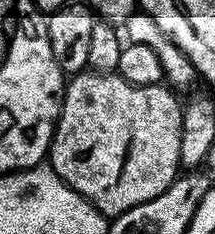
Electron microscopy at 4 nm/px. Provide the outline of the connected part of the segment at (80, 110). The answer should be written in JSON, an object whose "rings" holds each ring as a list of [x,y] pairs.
{"rings":[[[82,72],[72,75],[65,83],[65,99],[61,105],[57,127],[55,128],[53,139],[49,145],[47,155],[48,165],[76,194],[82,194],[99,213],[106,216],[116,216],[127,212],[131,208],[135,208],[139,204],[143,204],[147,200],[155,200],[155,196],[159,196],[169,185],[177,181],[179,171],[182,169],[181,157],[179,156],[179,144],[183,136],[183,116],[181,115],[183,102],[182,99],[179,100],[176,97],[180,98],[168,85],[136,86],[127,80],[123,80],[120,74],[116,72],[111,74]]]}

